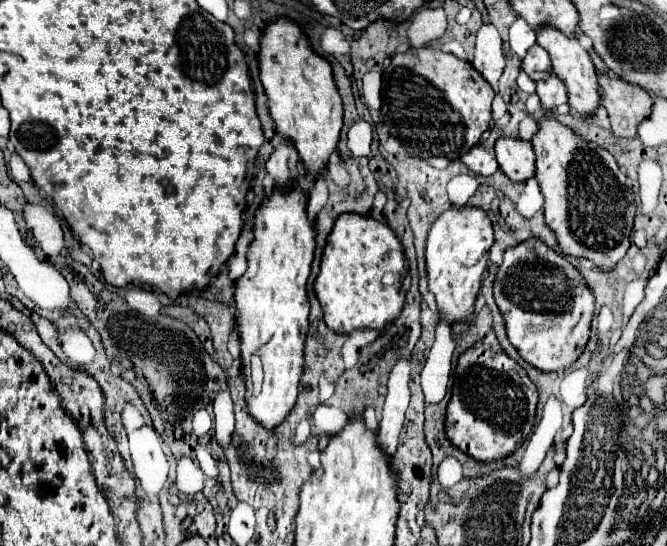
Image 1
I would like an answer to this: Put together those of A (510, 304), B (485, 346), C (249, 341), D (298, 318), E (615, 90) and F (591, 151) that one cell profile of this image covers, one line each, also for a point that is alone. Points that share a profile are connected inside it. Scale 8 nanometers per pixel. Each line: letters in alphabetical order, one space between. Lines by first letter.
A
B
C D
E
F

